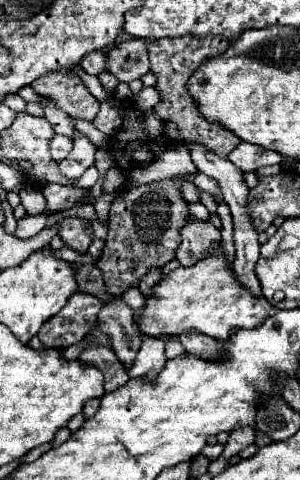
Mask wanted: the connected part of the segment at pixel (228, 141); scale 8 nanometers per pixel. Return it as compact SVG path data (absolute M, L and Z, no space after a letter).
M180 36L174 40L154 40L148 48L150 70L156 76L154 88L160 92L160 102L154 108L154 112L158 112L164 122L176 122L184 136L184 142L200 142L210 150L220 150L222 156L228 156L238 146L240 140L232 132L216 124L210 124L200 116L194 98L186 90L186 82L188 76L198 68L198 64L222 54L228 46L230 40L226 40L224 36Z

